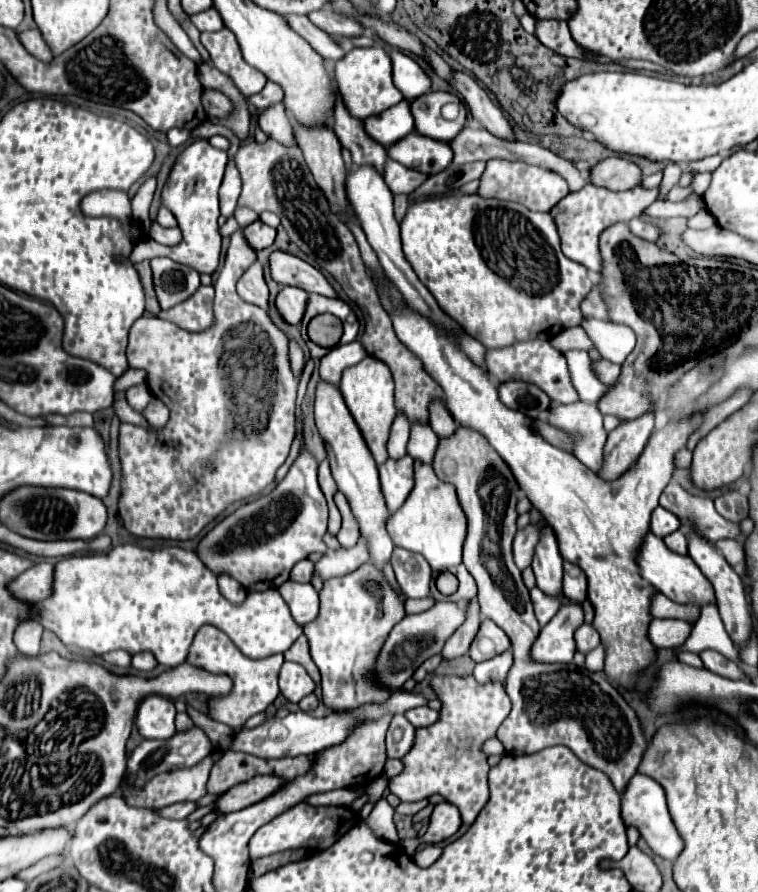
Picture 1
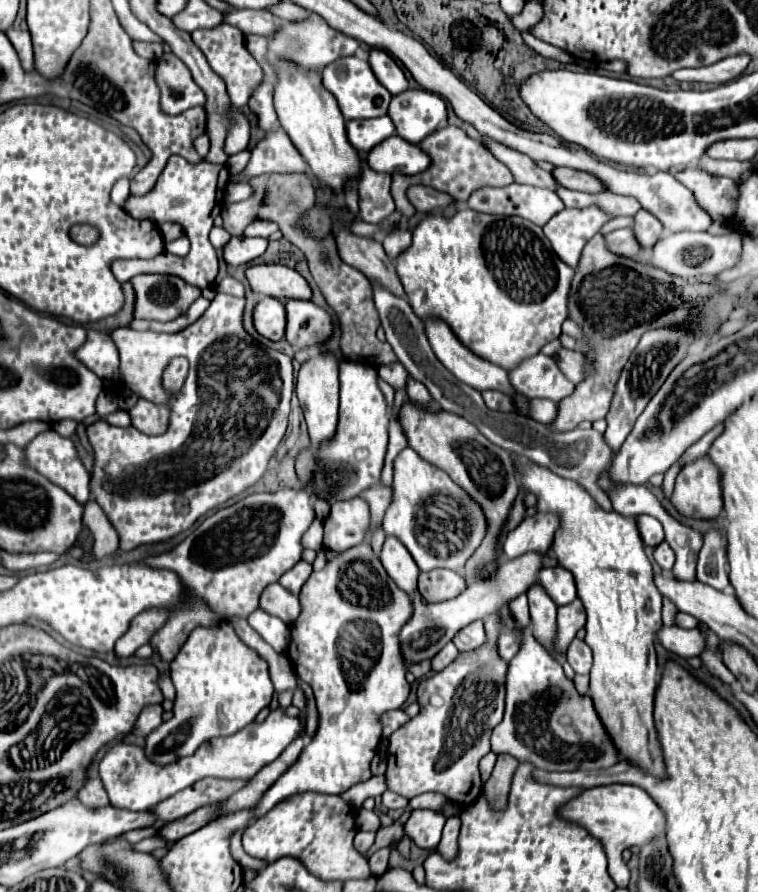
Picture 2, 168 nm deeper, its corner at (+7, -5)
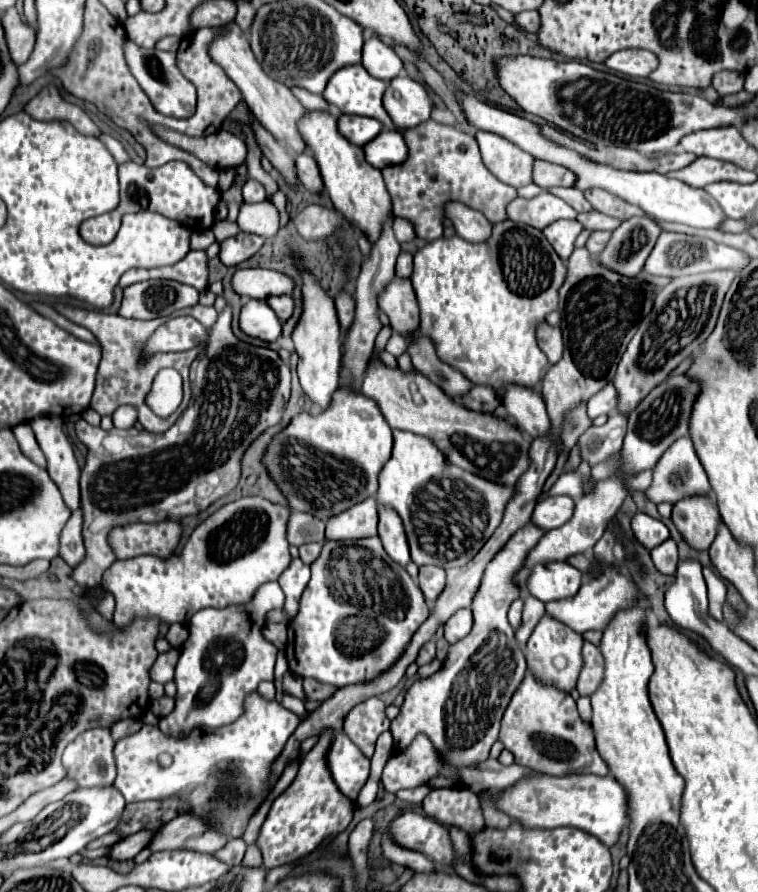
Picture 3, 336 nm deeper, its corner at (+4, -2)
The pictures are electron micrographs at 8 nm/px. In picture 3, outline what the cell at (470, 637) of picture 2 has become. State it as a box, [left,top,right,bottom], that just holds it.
[445,608,473,644]

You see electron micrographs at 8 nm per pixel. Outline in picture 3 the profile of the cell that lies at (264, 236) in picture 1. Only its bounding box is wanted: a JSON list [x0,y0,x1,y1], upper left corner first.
[219,232,263,266]

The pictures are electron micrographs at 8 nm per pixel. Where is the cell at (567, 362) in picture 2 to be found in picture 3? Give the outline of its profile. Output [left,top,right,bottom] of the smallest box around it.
[537,322,563,364]

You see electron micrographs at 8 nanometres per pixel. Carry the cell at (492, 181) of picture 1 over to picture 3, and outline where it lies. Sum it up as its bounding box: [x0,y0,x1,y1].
[509,192,577,228]

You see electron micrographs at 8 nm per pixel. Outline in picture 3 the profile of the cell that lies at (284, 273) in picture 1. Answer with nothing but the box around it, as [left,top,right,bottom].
[231,268,293,300]

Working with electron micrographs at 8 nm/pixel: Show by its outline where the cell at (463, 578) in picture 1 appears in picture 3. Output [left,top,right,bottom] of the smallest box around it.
[419,566,445,602]

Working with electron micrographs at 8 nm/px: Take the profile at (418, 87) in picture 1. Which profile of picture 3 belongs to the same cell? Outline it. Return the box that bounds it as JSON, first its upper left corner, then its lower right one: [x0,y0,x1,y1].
[363,38,403,82]

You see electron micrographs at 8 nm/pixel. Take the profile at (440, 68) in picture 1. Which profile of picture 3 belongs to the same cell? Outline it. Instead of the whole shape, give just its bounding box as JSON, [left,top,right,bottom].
[475,132,541,198]

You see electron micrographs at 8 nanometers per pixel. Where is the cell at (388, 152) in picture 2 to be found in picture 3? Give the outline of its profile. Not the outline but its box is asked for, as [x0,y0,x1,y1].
[363,130,407,168]

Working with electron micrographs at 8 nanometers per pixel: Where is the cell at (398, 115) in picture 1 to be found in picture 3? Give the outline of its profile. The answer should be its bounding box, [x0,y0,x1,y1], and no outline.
[337,114,383,146]

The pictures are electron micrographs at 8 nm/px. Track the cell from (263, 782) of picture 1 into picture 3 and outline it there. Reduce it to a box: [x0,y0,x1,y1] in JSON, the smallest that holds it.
[109,830,153,860]

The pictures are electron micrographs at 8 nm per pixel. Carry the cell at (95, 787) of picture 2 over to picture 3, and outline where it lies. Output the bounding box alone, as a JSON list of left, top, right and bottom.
[63,726,117,788]

